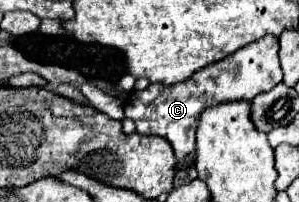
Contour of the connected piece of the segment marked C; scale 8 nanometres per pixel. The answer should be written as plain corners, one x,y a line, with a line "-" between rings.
265,35
257,43
245,45
237,55
215,63
213,67
205,67
205,71
197,71
189,83
175,83
165,87
163,83
151,83
147,89
137,91
133,89
125,101
125,117
133,119
137,125
137,133
141,135
159,135
167,139
175,151
177,163
175,169
189,159
195,163
195,131
199,123
199,115
207,107
215,107
217,103
229,101
253,101
259,93
271,91
283,79
283,71
279,65
279,39
273,35

